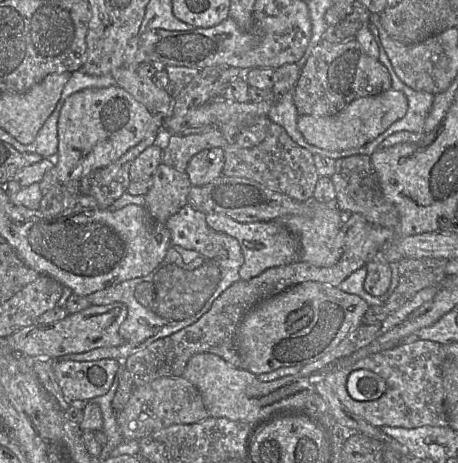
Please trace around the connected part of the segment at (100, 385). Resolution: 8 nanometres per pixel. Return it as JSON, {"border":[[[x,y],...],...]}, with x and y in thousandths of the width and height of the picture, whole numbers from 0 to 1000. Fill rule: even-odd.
{"border":[[[251,775],[144,778],[122,784],[118,808],[148,868],[194,866],[234,849],[258,797],[260,780]]]}

